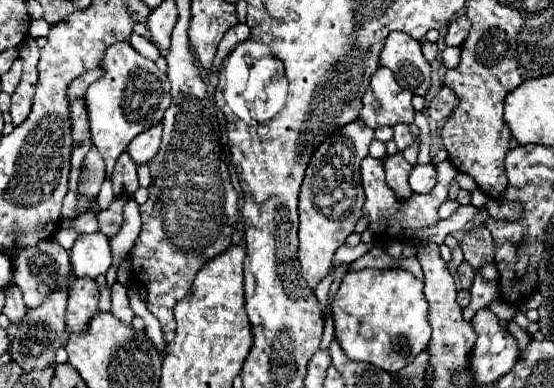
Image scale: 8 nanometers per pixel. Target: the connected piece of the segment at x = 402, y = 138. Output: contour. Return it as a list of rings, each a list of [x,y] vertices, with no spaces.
[[[397,125],[397,127],[393,127],[393,131],[395,131],[395,143],[397,143],[397,151],[403,151],[403,149],[407,149],[409,145],[413,145],[417,139],[409,133],[409,127],[407,125]]]

